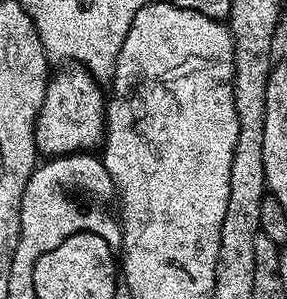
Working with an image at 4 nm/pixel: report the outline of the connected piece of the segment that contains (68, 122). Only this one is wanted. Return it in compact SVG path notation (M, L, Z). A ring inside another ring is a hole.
M63 66L47 82L45 102L35 119L35 145L44 157L87 154L102 145L107 131L105 92L86 68Z

